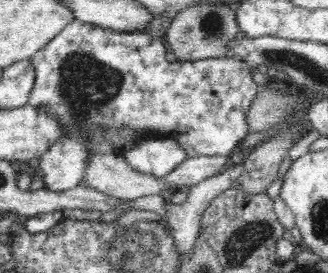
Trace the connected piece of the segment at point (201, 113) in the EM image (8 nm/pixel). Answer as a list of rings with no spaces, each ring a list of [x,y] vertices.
[[[74,19],[52,41],[30,58],[36,68],[36,82],[29,104],[38,106],[61,118],[69,129],[60,143],[52,145],[42,156],[43,188],[61,192],[79,185],[87,157],[95,153],[112,152],[111,145],[101,135],[104,126],[130,126],[135,130],[156,130],[158,137],[178,140],[188,157],[222,156],[230,158],[239,150],[241,141],[250,133],[248,114],[260,87],[254,81],[252,67],[244,60],[222,56],[198,58],[192,61],[167,61],[168,47],[164,37],[150,33],[118,32]]]

